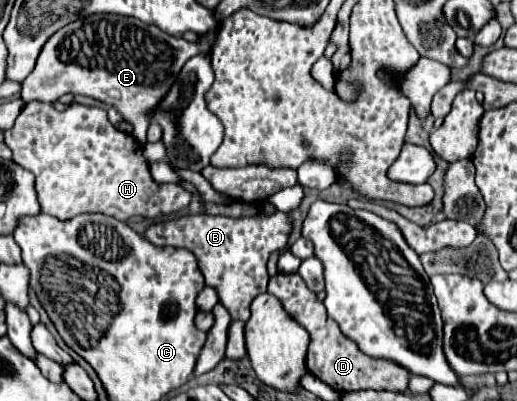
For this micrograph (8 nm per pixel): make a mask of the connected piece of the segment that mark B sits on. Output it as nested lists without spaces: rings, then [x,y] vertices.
[[[276,211],[272,215],[252,215],[252,217],[224,217],[224,215],[184,215],[166,221],[152,223],[142,235],[146,241],[158,247],[182,247],[194,253],[198,267],[204,275],[206,287],[216,289],[218,303],[228,309],[232,319],[248,321],[250,303],[256,295],[266,291],[268,271],[266,263],[272,251],[286,251],[288,237],[292,233],[290,213]]]

